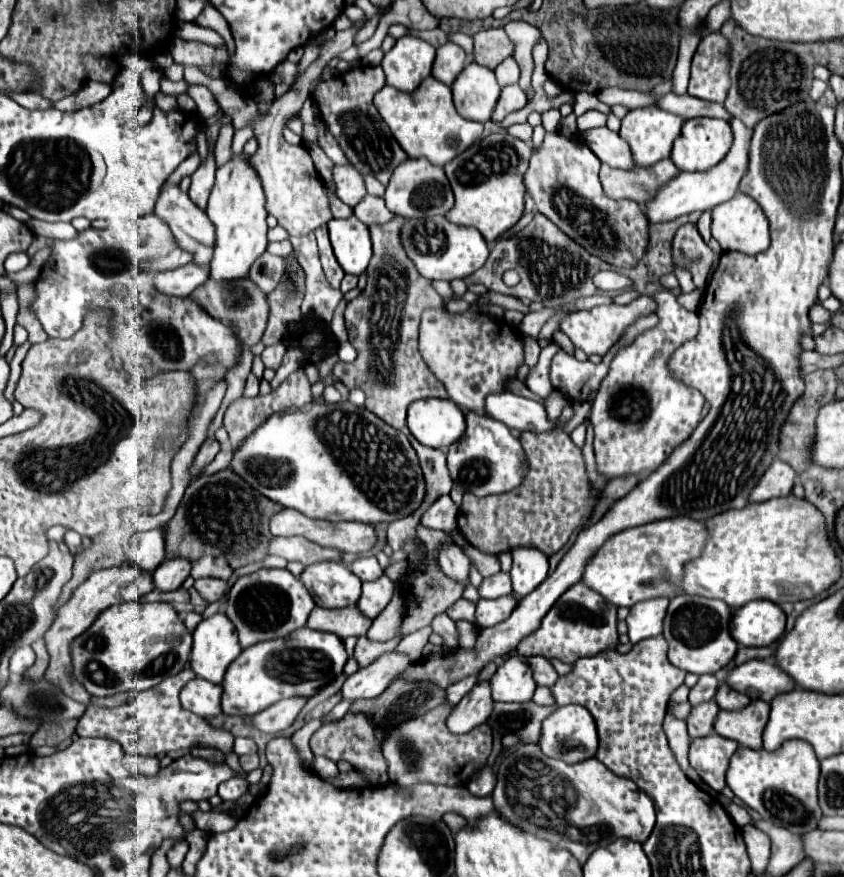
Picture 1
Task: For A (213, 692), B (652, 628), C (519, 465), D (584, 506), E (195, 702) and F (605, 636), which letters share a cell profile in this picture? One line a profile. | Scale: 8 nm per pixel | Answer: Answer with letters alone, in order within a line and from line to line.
A E
B
C
D
F

